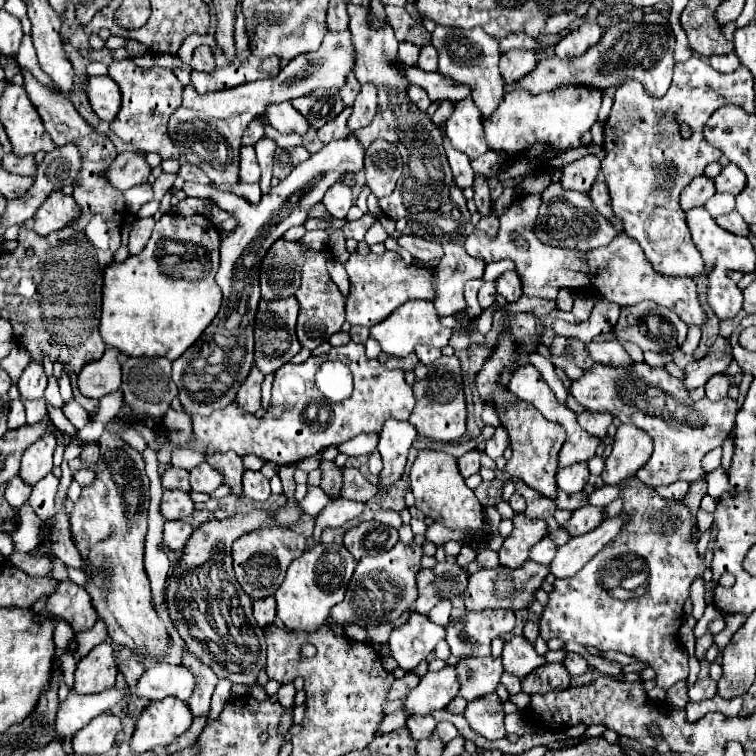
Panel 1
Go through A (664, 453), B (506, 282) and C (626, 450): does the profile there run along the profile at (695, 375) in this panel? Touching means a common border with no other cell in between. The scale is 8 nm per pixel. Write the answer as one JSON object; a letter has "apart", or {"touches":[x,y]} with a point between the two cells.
{"A":{"touches":[683,386]},"B":"apart","C":"apart"}

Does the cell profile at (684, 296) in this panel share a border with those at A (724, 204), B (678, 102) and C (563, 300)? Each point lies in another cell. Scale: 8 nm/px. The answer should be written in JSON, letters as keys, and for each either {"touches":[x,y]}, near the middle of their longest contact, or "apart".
{"A":"apart","B":{"touches":[650,262]},"C":{"touches":[566,289]}}

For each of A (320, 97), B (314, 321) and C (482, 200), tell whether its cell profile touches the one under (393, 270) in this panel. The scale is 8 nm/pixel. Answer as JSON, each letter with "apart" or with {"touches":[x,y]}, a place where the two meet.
{"A":"apart","B":{"touches":[345,309]},"C":"apart"}

